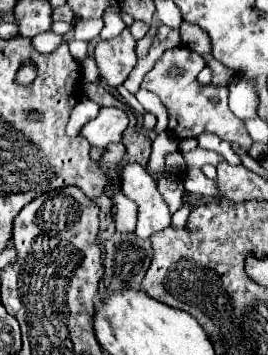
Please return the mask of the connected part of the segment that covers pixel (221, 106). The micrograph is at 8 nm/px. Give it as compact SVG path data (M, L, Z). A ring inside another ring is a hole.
M178 46L178 48L170 48L162 54L162 58L154 64L154 68L144 76L142 80L142 88L154 92L162 104L168 110L168 132L174 134L178 140L186 140L186 138L198 138L200 134L216 134L222 140L228 142L238 142L244 150L248 150L252 146L252 140L242 124L242 120L238 120L230 108L228 108L228 88L224 86L200 86L196 79L198 71L206 66L202 56L188 50L186 46ZM170 66L176 66L183 71L178 78L166 78L166 70Z

